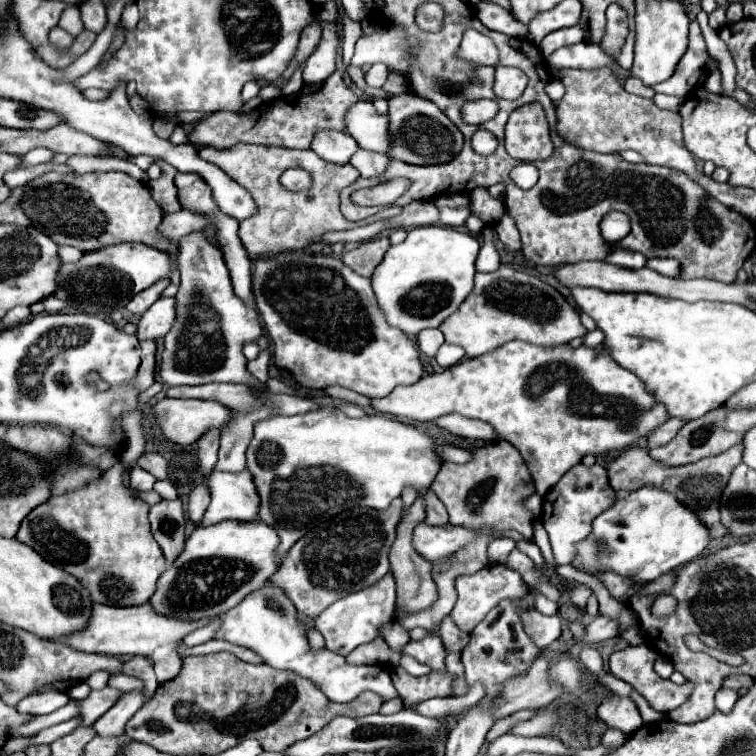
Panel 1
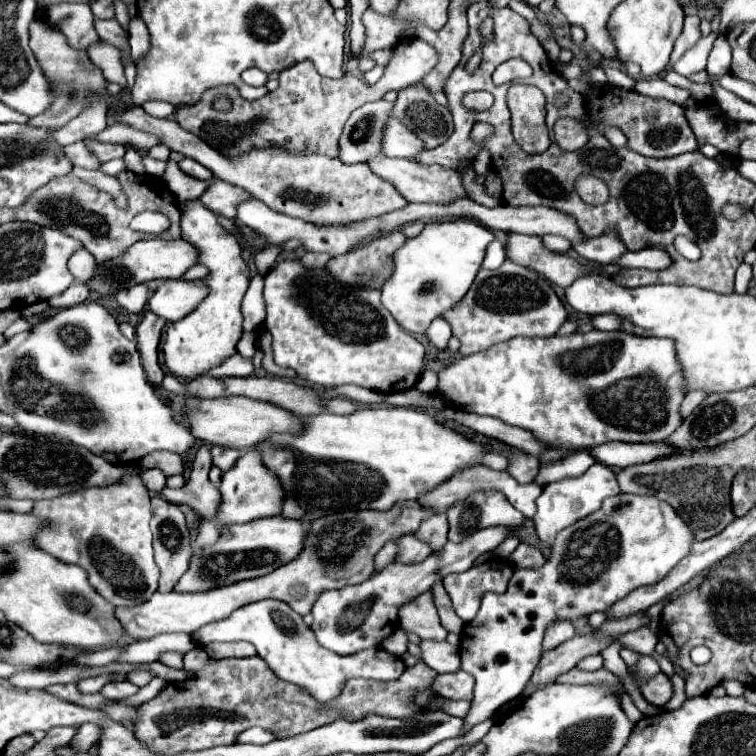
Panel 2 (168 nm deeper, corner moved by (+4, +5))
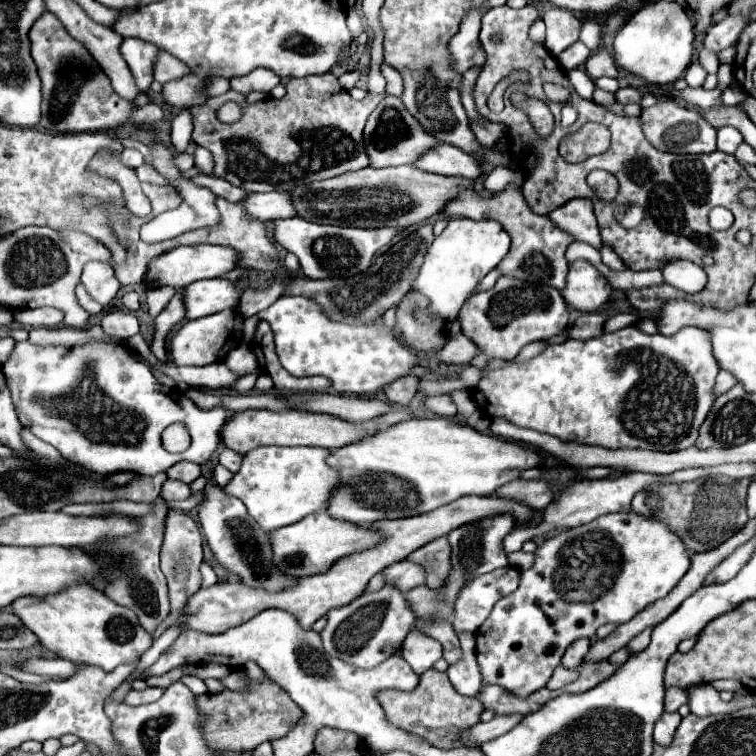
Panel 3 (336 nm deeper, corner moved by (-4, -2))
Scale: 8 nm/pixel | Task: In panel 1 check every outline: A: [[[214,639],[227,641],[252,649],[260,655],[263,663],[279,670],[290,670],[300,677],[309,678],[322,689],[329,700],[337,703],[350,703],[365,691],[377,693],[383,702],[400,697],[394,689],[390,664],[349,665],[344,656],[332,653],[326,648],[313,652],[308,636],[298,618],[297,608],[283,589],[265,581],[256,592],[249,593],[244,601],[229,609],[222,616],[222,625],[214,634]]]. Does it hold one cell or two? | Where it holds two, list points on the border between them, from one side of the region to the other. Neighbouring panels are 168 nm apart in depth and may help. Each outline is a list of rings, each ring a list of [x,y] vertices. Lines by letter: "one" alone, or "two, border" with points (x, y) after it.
A: one

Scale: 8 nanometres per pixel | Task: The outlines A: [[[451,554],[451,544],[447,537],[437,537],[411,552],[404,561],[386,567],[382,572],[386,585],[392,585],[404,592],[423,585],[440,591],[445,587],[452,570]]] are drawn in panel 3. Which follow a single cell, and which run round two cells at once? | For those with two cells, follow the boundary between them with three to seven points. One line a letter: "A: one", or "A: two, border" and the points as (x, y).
A: two, border (407, 559), (418, 562), (424, 568), (426, 584)

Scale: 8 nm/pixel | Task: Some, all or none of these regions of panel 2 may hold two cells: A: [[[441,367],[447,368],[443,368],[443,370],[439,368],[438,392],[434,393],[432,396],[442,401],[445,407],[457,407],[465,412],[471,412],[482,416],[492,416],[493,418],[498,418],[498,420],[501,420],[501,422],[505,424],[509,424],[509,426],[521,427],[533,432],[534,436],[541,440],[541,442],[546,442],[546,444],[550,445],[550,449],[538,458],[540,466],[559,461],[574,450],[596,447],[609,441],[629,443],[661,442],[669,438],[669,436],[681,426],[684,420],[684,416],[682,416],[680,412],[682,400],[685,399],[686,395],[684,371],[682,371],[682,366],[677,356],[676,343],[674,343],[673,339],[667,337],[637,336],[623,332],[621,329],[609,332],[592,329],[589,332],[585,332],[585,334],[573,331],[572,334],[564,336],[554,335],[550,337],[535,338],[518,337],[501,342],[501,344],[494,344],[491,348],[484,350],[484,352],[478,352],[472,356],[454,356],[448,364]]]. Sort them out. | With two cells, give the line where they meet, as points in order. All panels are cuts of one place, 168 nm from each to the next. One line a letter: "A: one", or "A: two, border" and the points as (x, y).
A: one

